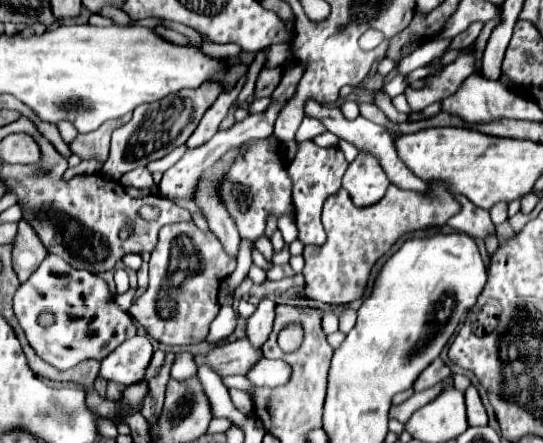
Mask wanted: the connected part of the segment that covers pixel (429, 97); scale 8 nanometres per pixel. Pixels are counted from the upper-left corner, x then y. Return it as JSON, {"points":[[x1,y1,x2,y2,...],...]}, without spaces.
{"points":[[463,49,459,51,459,57,455,59,455,63,447,65,443,71,439,71,437,75,427,79,427,87,421,91,415,89,407,89,407,99,409,105,415,111,423,111,427,105,445,99,447,95,455,95,455,91,463,85,463,79,467,79,467,75,471,75,473,71,473,63,475,63,475,53,465,53]]}

